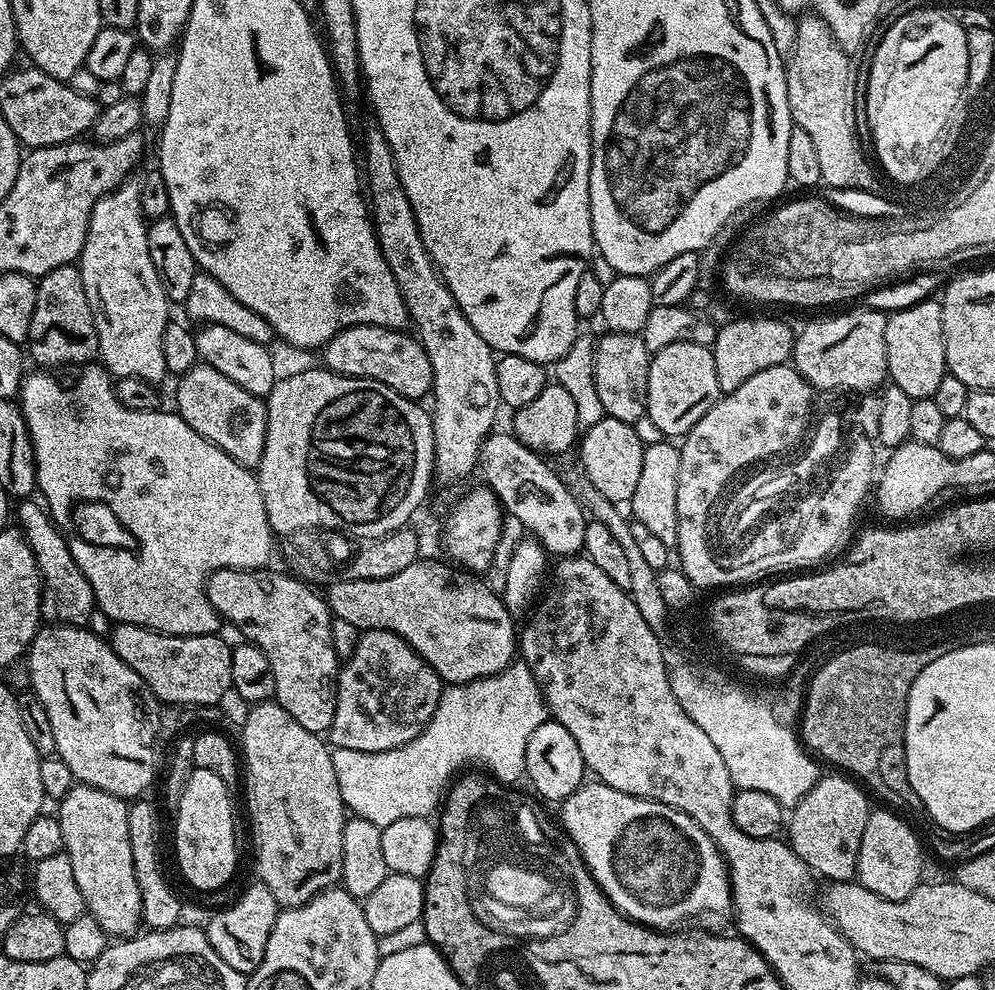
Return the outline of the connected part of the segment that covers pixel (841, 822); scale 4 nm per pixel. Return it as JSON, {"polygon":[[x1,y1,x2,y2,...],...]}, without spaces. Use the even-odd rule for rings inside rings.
{"polygon":[[844,774,836,775,840,776,821,775,820,781,791,809,790,819,786,824,786,840,792,845,794,854,798,854,798,858,802,858,802,862,817,877,825,876,825,881,828,882,848,882,856,876,862,830,866,830,866,818,870,811,869,793,855,779]]}

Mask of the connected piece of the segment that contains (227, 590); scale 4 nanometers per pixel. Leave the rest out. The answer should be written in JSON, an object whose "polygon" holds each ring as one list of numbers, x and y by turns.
{"polygon":[[219,568,208,578,208,601,225,621,240,628,245,641,254,643,266,654,270,670,274,674,275,703,280,704,306,730,317,734,329,731,334,722,336,709,336,682,338,661,332,645,332,621,334,619,327,599,311,592,292,576,279,576,273,570,245,570,242,568]]}

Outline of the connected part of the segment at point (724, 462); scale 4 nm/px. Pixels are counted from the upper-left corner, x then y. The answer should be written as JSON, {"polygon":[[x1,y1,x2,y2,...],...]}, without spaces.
{"polygon":[[791,363,770,366,770,370,758,370,754,378,746,378,742,386,733,392,725,392,716,405,690,429,688,435,683,437,679,445,680,461,678,462,678,494,676,495,676,542,674,551,680,555,678,567,690,578,690,582,696,585,697,589,718,588,725,586,740,586,745,582,752,582,763,579,764,575,770,572,782,574,786,567,794,568,790,570,808,570,819,560,827,558,831,552,839,553,845,549,853,539,855,530,854,524,858,512,868,494,871,493,876,476,868,476,868,468,864,468,864,476,840,476,842,470,852,464,852,452,854,446,860,440,866,440,865,435,858,426,852,428,844,425,842,412,838,408,836,401,832,400,827,393,817,394,812,384,802,378,802,374]]}

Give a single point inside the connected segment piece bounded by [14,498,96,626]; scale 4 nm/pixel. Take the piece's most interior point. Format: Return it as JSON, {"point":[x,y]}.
{"point":[66,598]}

